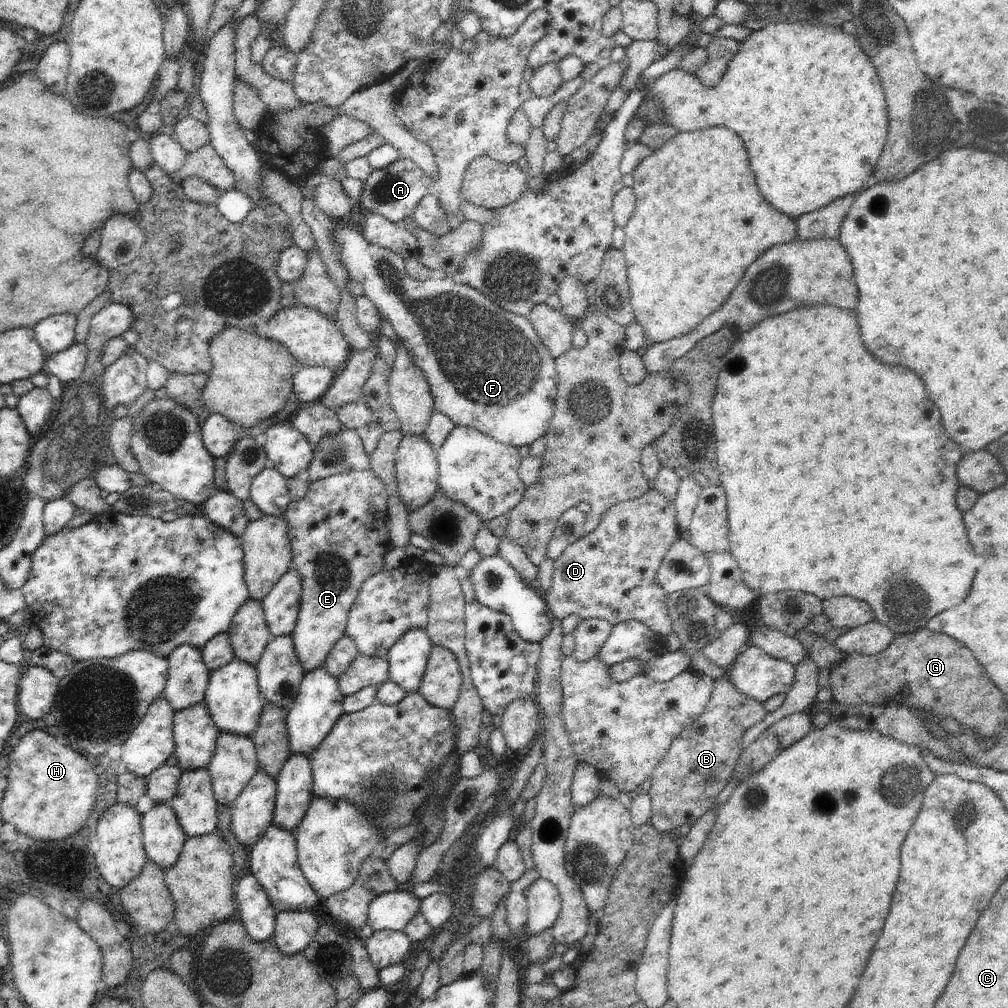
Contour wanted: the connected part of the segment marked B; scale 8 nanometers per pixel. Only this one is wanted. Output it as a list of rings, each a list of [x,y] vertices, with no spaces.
[[[723,674],[713,681],[711,699],[704,709],[704,712],[689,727],[674,738],[670,745],[670,750],[662,758],[662,762],[656,766],[654,776],[651,778],[649,795],[651,796],[651,817],[649,823],[658,832],[669,832],[673,828],[678,828],[688,824],[694,826],[715,803],[716,797],[724,786],[731,780],[738,758],[743,748],[741,745],[742,737],[748,728],[756,726],[758,722],[764,720],[767,715],[764,703],[748,698],[742,694],[729,678]]]

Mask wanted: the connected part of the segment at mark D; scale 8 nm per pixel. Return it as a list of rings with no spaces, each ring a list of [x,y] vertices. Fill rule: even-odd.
[[[651,488],[632,500],[624,500],[608,508],[602,522],[592,532],[567,546],[554,561],[555,571],[550,590],[542,593],[548,611],[554,619],[563,619],[576,614],[581,619],[602,618],[611,625],[627,620],[639,620],[657,635],[671,638],[672,620],[668,616],[667,592],[656,582],[658,570],[670,546],[678,540],[681,532],[675,519],[674,504],[668,502],[660,491]]]

